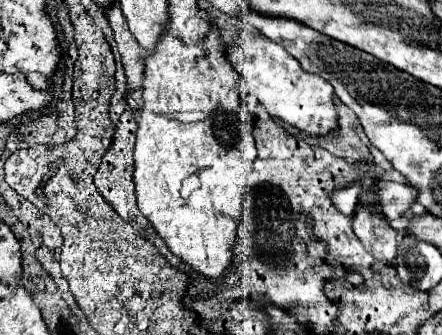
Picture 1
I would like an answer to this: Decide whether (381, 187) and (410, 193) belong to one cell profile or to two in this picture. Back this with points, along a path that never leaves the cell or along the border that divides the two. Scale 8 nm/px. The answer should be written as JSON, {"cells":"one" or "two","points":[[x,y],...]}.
{"cells":"one","points":[[395,190]]}

